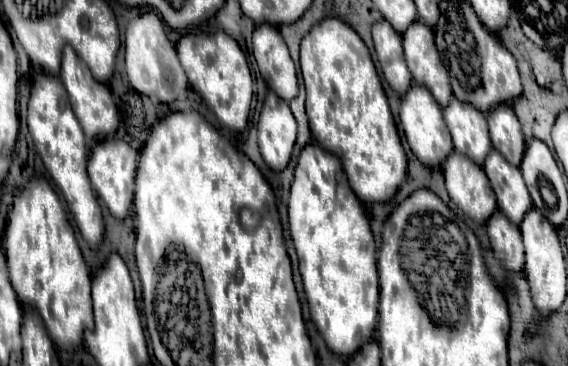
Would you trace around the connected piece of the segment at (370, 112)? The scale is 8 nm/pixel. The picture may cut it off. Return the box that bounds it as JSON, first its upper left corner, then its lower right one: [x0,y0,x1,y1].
[300,18,406,204]

